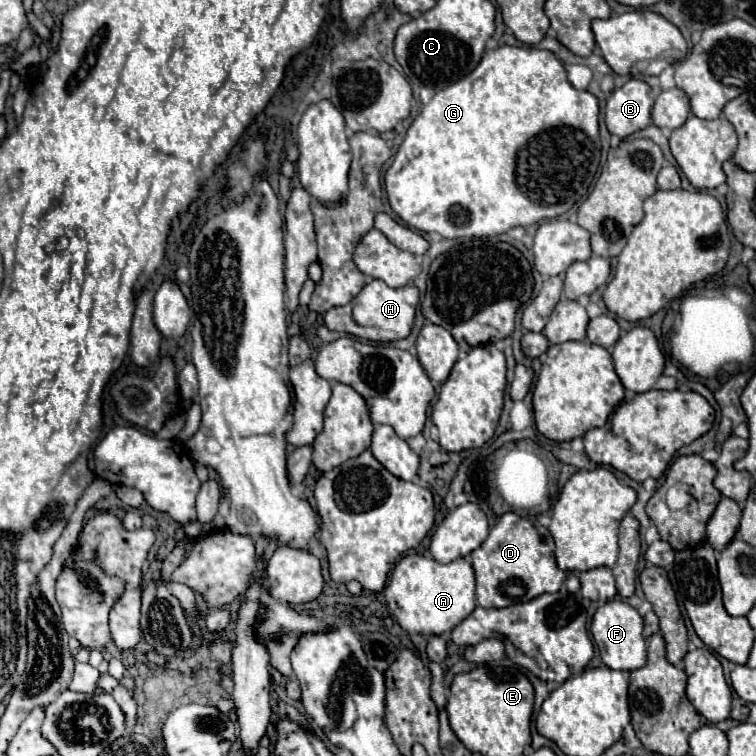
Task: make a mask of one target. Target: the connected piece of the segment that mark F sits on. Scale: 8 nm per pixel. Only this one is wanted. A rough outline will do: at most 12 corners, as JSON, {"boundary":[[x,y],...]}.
{"boundary":[[625,601],[601,605],[591,635],[603,665],[645,665],[643,619]]}

